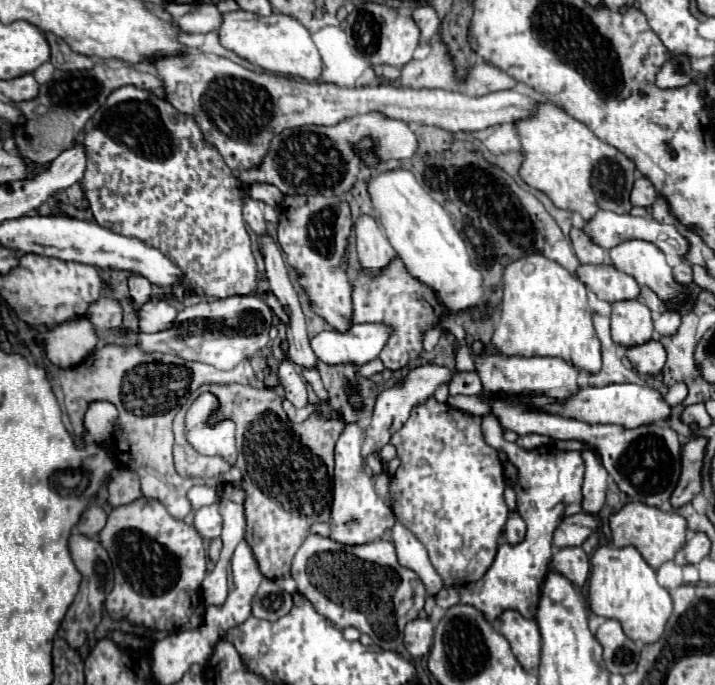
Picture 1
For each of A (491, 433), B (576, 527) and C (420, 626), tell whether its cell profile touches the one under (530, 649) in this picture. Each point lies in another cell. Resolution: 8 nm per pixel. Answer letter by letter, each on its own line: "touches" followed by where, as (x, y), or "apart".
A: touches (513, 609)
B: apart
C: apart

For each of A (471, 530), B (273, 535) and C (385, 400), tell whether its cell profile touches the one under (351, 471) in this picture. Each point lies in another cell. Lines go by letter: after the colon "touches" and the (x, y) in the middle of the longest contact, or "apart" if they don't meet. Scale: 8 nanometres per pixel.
A: touches (390, 506)
B: touches (333, 472)
C: touches (361, 446)

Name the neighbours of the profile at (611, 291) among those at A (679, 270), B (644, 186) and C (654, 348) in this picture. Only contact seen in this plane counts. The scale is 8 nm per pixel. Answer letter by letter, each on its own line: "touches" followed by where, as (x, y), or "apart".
A: apart
B: apart
C: apart

